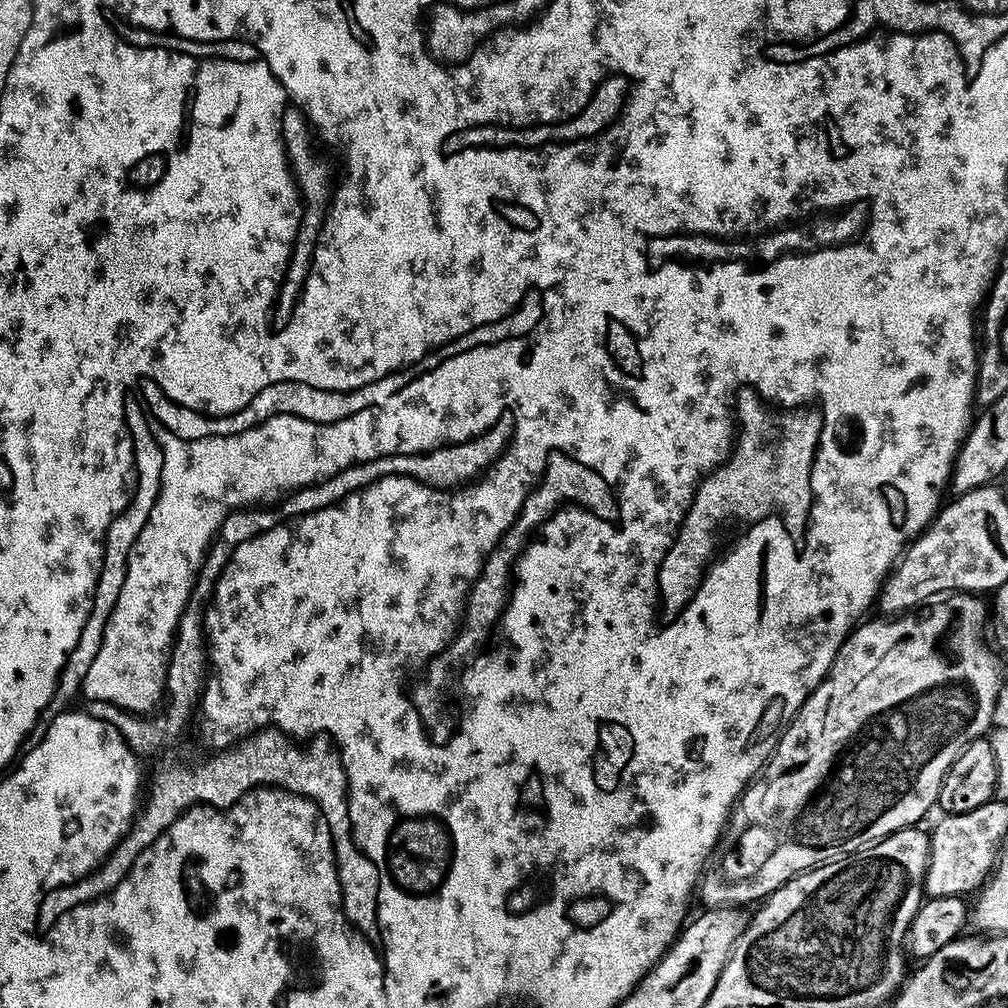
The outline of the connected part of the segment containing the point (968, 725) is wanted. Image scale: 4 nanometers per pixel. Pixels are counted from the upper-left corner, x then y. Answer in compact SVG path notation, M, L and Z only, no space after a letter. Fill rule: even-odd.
M954 592L921 606L907 614L880 620L868 620L856 625L844 638L828 675L806 698L806 702L791 717L792 725L784 732L784 737L776 744L776 753L768 760L764 773L753 779L728 818L728 827L722 837L720 864L709 863L698 885L698 896L705 900L708 908L721 906L749 906L763 901L786 881L793 880L800 872L807 872L818 864L826 864L842 856L850 856L861 848L885 840L903 828L911 828L921 823L920 819L939 801L940 787L950 770L950 766L962 754L962 750L975 740L981 739L993 727L996 716L996 699L1000 696L1000 683L1004 676L1000 673L1001 657L990 647L986 639L986 625L990 620L990 608L979 595L970 592Z

